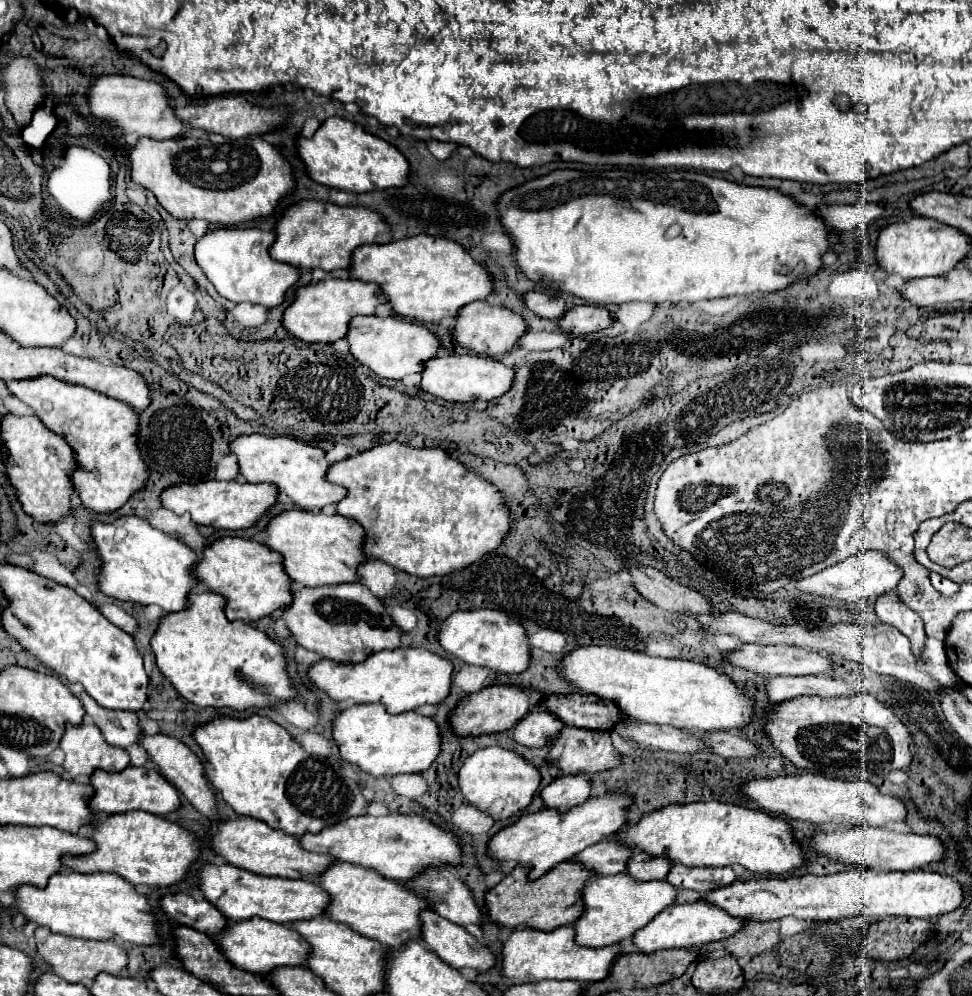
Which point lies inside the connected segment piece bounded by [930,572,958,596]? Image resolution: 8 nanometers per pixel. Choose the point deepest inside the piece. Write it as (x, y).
(939, 582)

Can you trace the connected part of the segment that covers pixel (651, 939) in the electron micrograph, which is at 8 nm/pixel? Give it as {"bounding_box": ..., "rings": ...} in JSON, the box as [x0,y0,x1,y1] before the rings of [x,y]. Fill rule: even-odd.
{"bounding_box":[632,900,748,952],"rings":[[[698,900],[692,904],[672,904],[670,908],[662,910],[648,926],[644,926],[640,932],[632,936],[634,946],[638,952],[658,952],[658,950],[668,950],[668,948],[692,948],[692,946],[702,946],[708,942],[716,942],[722,938],[730,938],[736,932],[740,932],[748,920],[744,918],[734,918],[726,914],[722,908]]]}

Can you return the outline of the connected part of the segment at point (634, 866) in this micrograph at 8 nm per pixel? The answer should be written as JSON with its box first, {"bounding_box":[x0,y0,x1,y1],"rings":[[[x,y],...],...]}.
{"bounding_box":[628,852,672,880],"rings":[[[634,852],[632,864],[628,864],[628,874],[636,880],[660,880],[670,872],[672,860],[666,856],[650,856],[646,852]]]}

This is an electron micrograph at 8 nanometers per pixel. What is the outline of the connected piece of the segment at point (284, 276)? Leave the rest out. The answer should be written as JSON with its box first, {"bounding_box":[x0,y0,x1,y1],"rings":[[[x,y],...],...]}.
{"bounding_box":[194,228,300,308],"rings":[[[216,228],[198,240],[194,254],[220,296],[232,302],[252,302],[274,308],[286,300],[288,290],[300,278],[298,268],[270,258],[268,250],[274,240],[274,232],[264,232],[260,228]]]}

